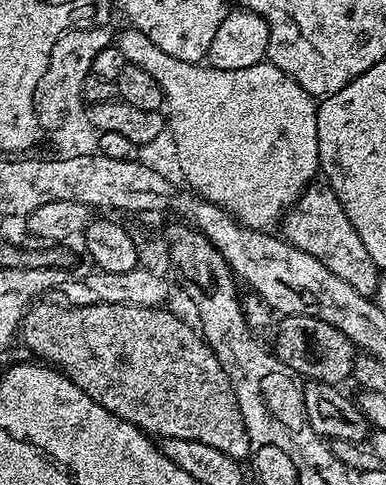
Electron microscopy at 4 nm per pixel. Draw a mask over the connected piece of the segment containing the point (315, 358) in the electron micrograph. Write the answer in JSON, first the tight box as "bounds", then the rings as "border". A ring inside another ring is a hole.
{"bounds":[273,315,357,385],"border":[[[285,315],[280,321],[273,352],[279,361],[289,366],[298,376],[339,385],[345,377],[347,379],[352,374],[357,353],[352,342],[341,331],[312,316]]]}

